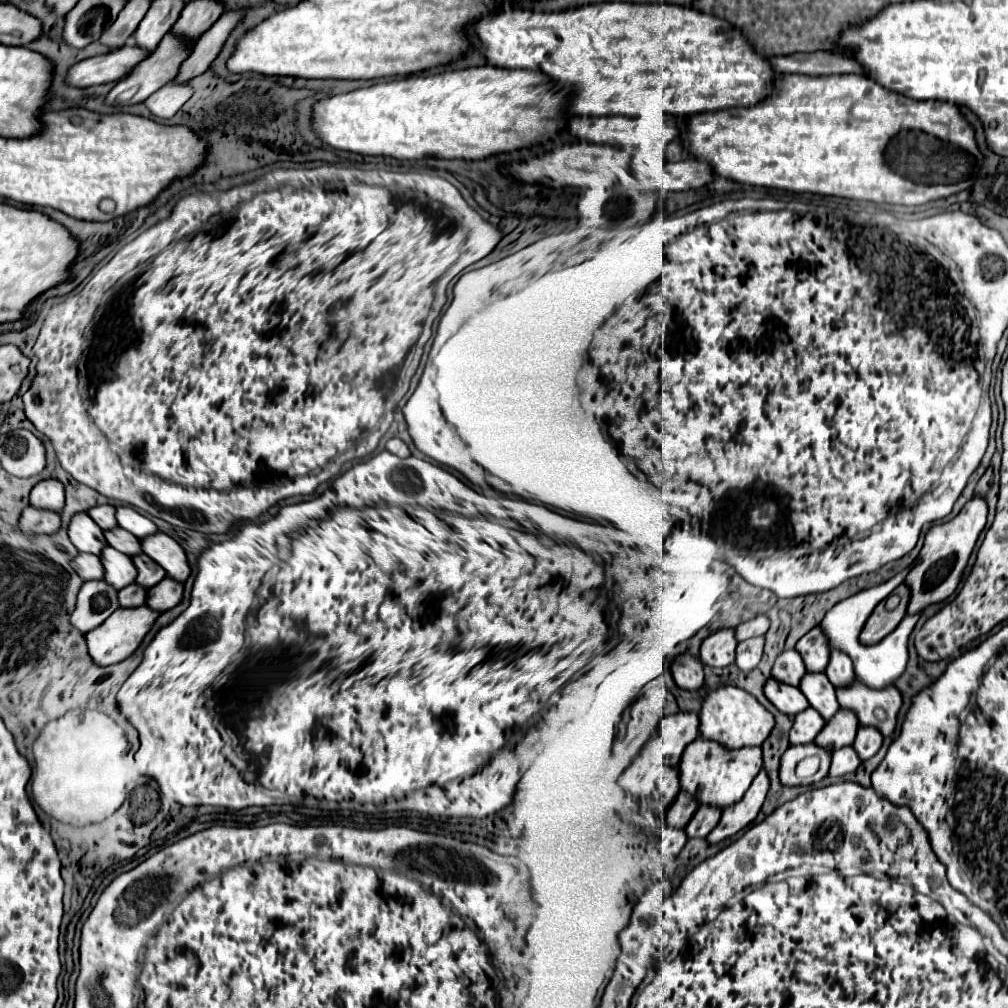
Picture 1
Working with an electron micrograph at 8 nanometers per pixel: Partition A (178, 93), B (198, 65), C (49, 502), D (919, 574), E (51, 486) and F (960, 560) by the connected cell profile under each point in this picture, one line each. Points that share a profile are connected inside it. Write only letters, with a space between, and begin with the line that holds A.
A
B
C E
D F

